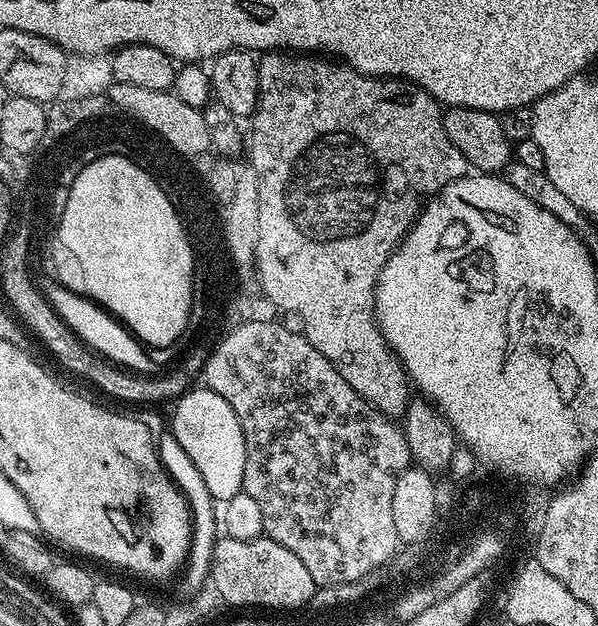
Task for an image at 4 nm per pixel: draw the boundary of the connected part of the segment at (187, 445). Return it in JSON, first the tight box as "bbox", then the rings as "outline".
{"bbox":[173,387,245,503],"outline":[[[193,387],[182,392],[173,406],[173,437],[179,447],[187,451],[191,463],[199,467],[199,475],[203,475],[203,483],[207,483],[207,491],[211,491],[214,502],[223,503],[242,493],[245,440],[235,411],[227,407],[227,399],[210,389]]]}

